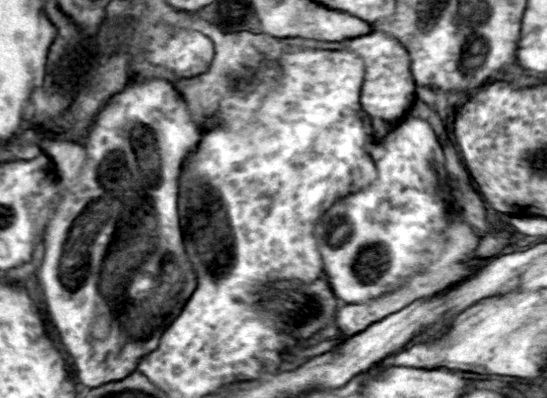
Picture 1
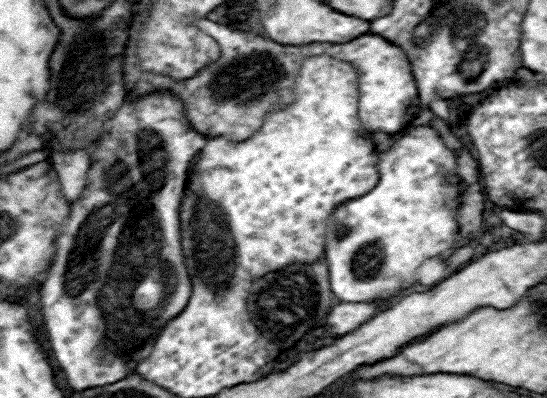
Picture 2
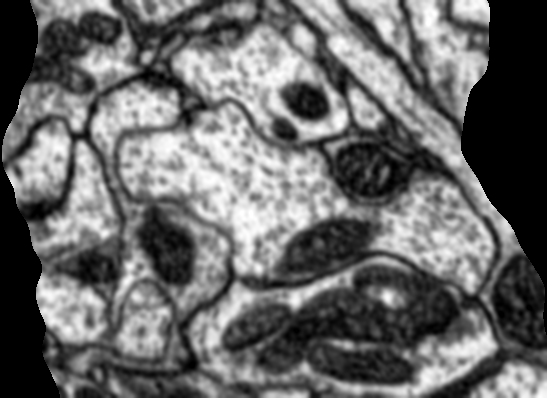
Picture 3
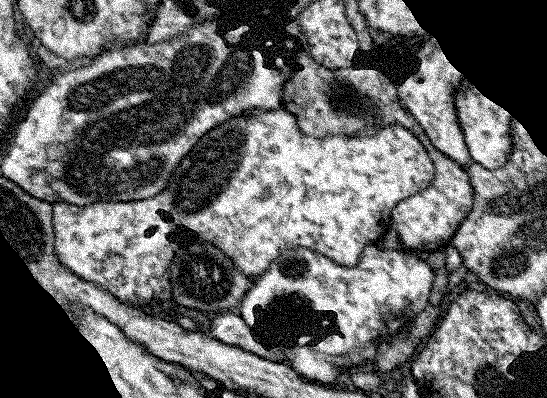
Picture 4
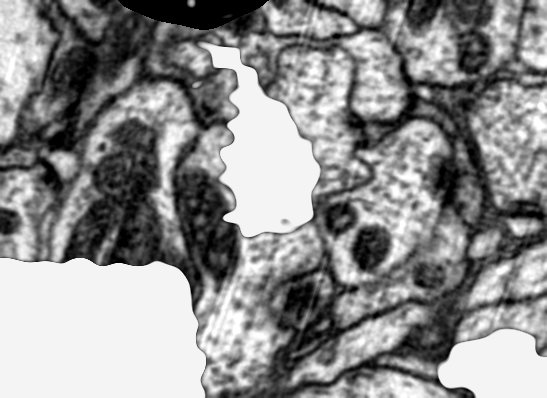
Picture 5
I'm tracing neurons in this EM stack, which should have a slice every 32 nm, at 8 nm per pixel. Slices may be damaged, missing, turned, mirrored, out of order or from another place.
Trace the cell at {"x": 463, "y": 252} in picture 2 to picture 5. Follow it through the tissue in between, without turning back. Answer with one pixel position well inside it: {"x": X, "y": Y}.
{"x": 483, "y": 244}

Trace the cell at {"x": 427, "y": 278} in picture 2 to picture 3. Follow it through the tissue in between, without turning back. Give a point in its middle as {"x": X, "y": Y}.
{"x": 302, "y": 35}

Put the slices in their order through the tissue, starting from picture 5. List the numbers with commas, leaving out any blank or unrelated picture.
5, 1, 4, 3, 2

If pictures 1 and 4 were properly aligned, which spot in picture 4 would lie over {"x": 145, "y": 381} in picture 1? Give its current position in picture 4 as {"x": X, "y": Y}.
{"x": 48, "y": 219}

